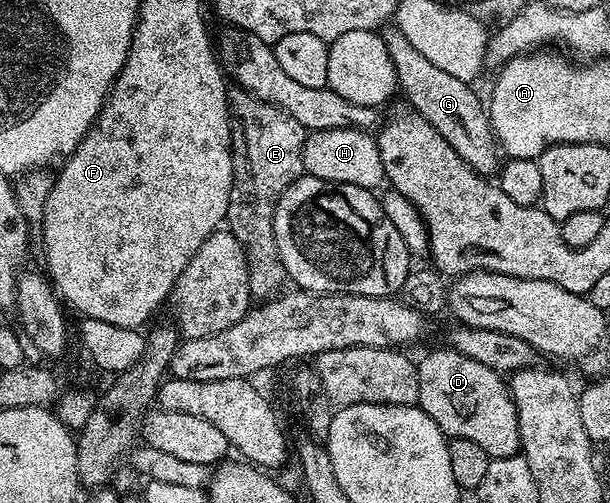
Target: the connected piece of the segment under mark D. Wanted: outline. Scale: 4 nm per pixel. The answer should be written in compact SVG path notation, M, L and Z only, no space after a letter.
M442 347L416 362L419 379L417 405L445 432L446 438L471 439L479 443L492 458L515 456L521 448L517 412L508 384L502 374L459 355L454 349Z

